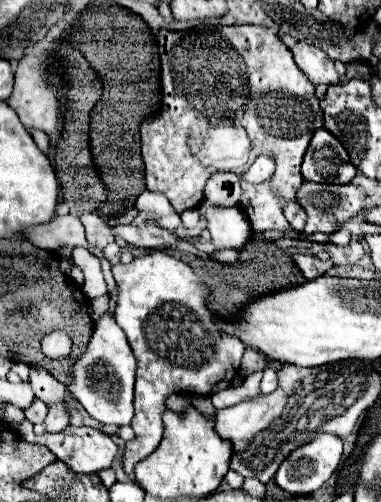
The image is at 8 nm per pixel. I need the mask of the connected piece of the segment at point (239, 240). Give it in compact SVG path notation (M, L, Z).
M203 202L199 208L205 208L215 252L241 250L249 242L253 230L241 208L219 208L209 202Z

